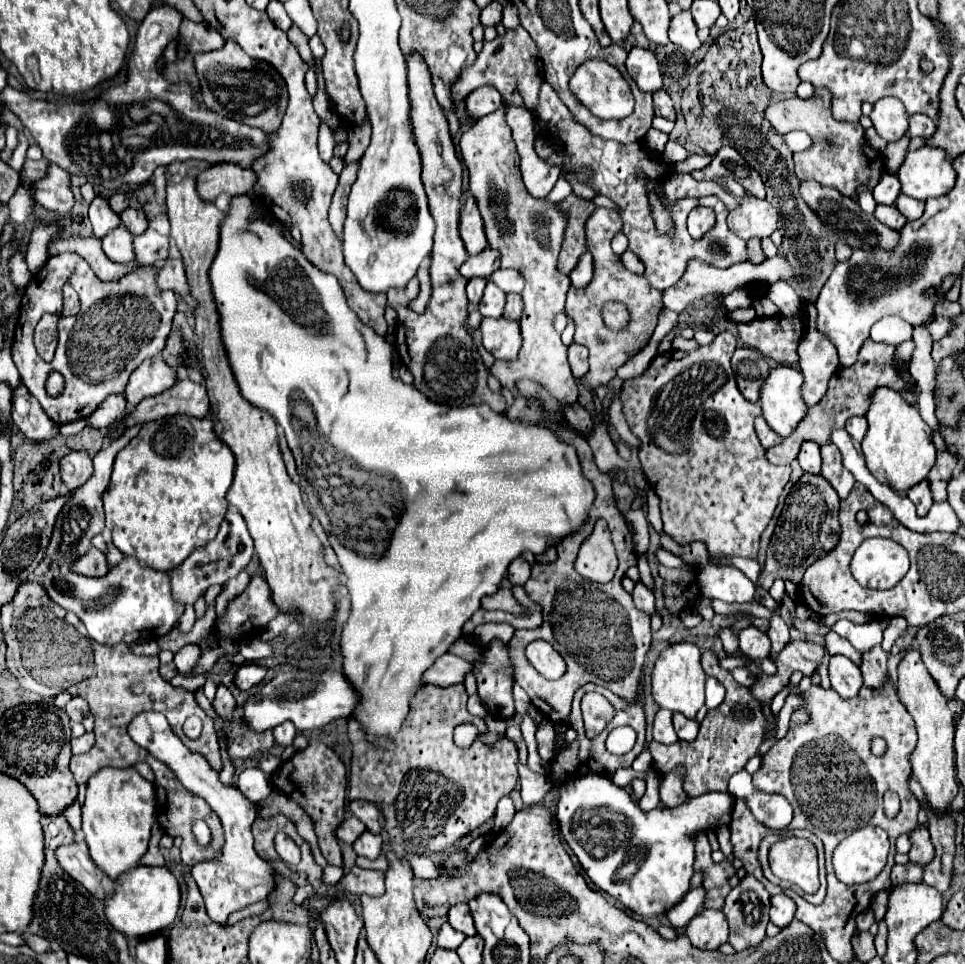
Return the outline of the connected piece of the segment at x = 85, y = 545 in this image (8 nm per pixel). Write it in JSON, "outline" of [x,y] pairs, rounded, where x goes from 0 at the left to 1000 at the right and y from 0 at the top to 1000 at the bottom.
{"outline":[[[141,440],[137,444],[131,446],[125,453],[118,460],[112,460],[104,466],[104,470],[97,474],[97,493],[93,495],[93,499],[87,505],[81,505],[79,511],[75,511],[70,524],[66,524],[66,528],[62,530],[62,536],[58,538],[56,545],[56,553],[48,572],[48,580],[52,584],[52,588],[64,588],[70,590],[75,588],[75,584],[79,580],[83,580],[85,576],[89,576],[95,567],[95,557],[108,551],[108,528],[106,528],[106,513],[114,501],[114,493],[116,493],[116,480],[118,474],[122,472],[122,468],[133,462],[133,460],[143,451],[147,440]]]}

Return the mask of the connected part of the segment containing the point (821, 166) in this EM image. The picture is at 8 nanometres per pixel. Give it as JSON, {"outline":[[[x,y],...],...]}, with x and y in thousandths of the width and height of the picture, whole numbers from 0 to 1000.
{"outline":[[[846,92],[846,99],[844,103],[815,103],[815,105],[806,105],[806,107],[798,107],[796,113],[794,113],[794,121],[796,126],[802,130],[802,134],[810,140],[819,138],[819,136],[835,136],[841,144],[844,144],[844,150],[831,159],[823,159],[823,173],[825,173],[825,184],[829,188],[835,188],[837,184],[848,188],[850,192],[858,192],[858,194],[864,194],[868,196],[870,200],[879,202],[879,204],[885,204],[887,200],[887,194],[893,192],[893,190],[899,190],[902,194],[906,194],[916,177],[916,165],[910,157],[906,157],[897,144],[895,144],[895,134],[891,128],[879,128],[879,126],[866,126],[862,121],[862,115],[860,115],[860,101],[858,101],[858,92]]]}

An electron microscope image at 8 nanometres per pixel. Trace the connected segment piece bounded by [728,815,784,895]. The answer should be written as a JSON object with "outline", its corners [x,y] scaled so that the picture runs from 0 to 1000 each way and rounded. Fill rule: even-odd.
{"outline":[[[759,845],[759,852],[756,852],[756,874],[759,874],[759,887],[763,891],[769,893],[771,901],[775,906],[779,906],[788,916],[792,916],[792,920],[796,922],[798,928],[804,928],[812,922],[808,922],[806,918],[800,918],[792,908],[790,908],[790,901],[788,901],[788,895],[783,891],[783,885],[785,885],[785,877],[788,872],[800,864],[800,860],[788,856],[781,845]]]}

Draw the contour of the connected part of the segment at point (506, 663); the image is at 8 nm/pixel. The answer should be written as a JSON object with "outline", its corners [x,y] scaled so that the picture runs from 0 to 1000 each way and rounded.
{"outline":[[[512,663],[502,673],[502,682],[506,682],[506,686],[502,686],[502,690],[491,690],[489,694],[495,709],[495,721],[510,744],[526,746],[533,742],[533,696],[526,682],[526,669]]]}

